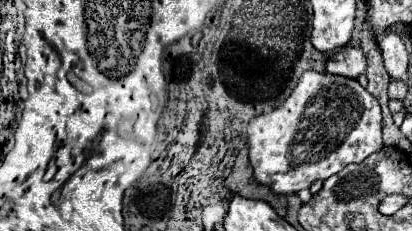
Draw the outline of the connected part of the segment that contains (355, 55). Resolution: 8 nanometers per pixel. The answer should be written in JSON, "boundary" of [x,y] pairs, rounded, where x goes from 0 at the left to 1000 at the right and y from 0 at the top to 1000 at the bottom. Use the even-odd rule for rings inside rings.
{"boundary":[[[828,208],[818,216],[799,260],[794,260],[794,286],[789,286],[789,312],[794,320],[823,320],[823,329],[837,329],[837,338],[867,338],[871,320],[881,320],[891,294],[891,268],[886,268],[886,242],[871,208]]]}

